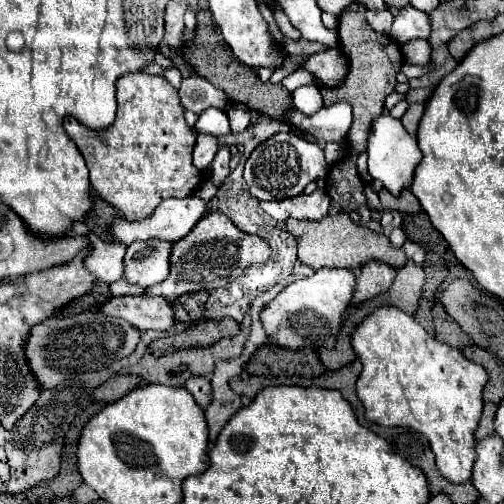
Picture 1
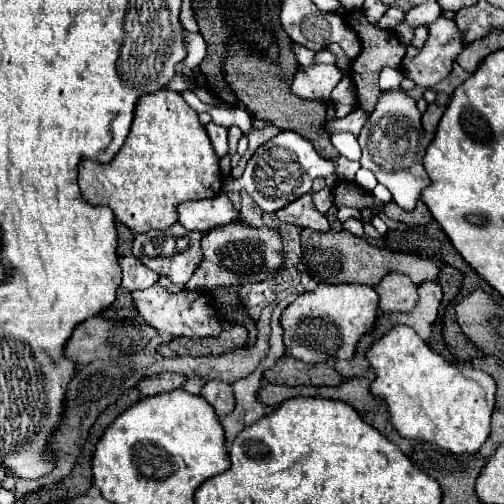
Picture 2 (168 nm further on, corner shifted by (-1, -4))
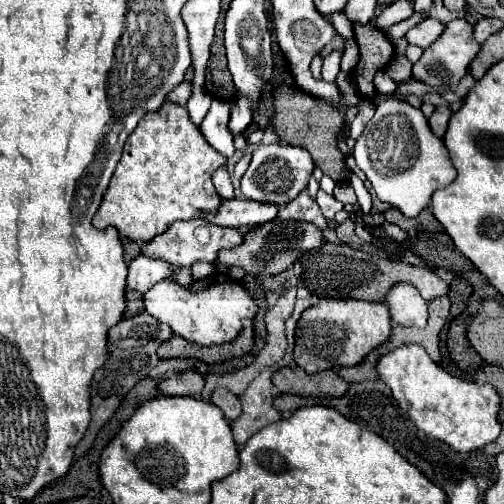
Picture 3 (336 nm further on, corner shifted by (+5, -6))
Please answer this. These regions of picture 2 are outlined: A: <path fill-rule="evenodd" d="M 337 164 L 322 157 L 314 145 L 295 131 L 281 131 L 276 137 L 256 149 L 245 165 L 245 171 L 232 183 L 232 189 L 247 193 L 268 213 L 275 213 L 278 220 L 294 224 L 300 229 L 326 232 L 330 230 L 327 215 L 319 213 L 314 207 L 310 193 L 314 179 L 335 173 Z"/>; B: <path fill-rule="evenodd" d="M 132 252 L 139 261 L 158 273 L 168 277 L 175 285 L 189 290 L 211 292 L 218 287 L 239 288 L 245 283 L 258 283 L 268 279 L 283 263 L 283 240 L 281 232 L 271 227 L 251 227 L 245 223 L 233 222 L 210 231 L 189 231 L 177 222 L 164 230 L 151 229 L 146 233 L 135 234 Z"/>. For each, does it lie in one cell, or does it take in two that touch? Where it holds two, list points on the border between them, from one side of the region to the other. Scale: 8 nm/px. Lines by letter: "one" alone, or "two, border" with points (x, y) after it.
A: two, border (309, 192), (291, 203), (274, 212)
B: two, border (207, 231), (200, 239), (202, 251), (200, 264), (193, 271), (185, 286)

